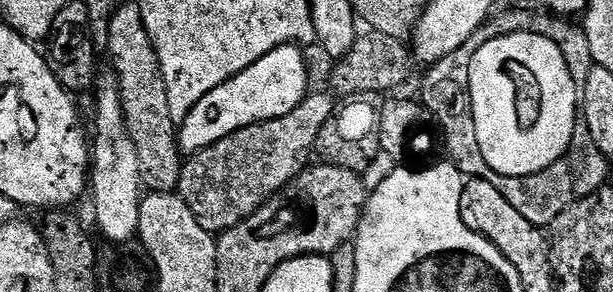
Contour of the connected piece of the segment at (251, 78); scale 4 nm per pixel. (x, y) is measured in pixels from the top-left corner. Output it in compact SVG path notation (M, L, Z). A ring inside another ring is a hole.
M297 43L282 44L264 54L264 58L240 70L240 74L228 78L228 82L216 86L216 90L208 90L208 94L204 94L204 98L192 106L177 129L179 149L183 153L193 154L220 142L220 138L228 138L228 134L236 134L236 130L244 130L244 126L292 114L311 87L310 72L306 68L310 69L308 61Z

